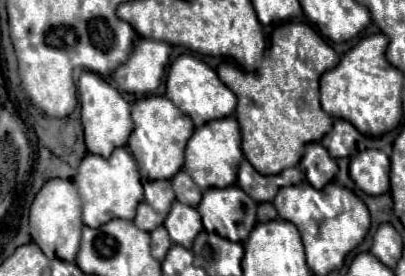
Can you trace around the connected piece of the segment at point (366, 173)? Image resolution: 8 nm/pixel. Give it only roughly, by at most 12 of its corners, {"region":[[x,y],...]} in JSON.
{"region":[[357,153],[349,175],[367,195],[389,191],[389,157]]}

